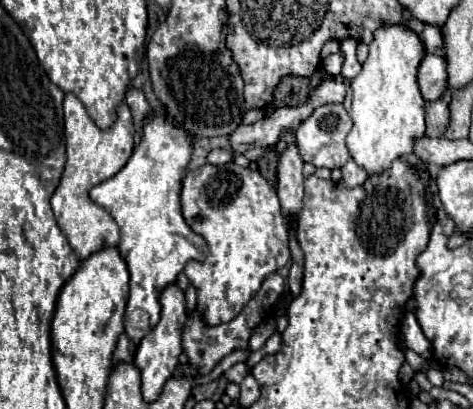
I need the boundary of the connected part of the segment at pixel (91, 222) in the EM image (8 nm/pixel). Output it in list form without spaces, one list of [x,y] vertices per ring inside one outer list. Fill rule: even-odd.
[[[67,93],[63,101],[64,129],[66,141],[65,171],[61,175],[61,181],[51,197],[51,207],[57,219],[59,229],[67,237],[73,253],[79,261],[87,259],[89,255],[105,249],[105,247],[117,247],[119,243],[119,227],[113,221],[113,217],[102,207],[95,205],[89,197],[91,187],[99,185],[101,181],[113,177],[117,171],[121,171],[127,163],[127,159],[133,153],[133,119],[131,109],[127,103],[121,103],[117,109],[117,121],[107,131],[101,131],[91,117],[87,115],[83,103],[73,95]]]

